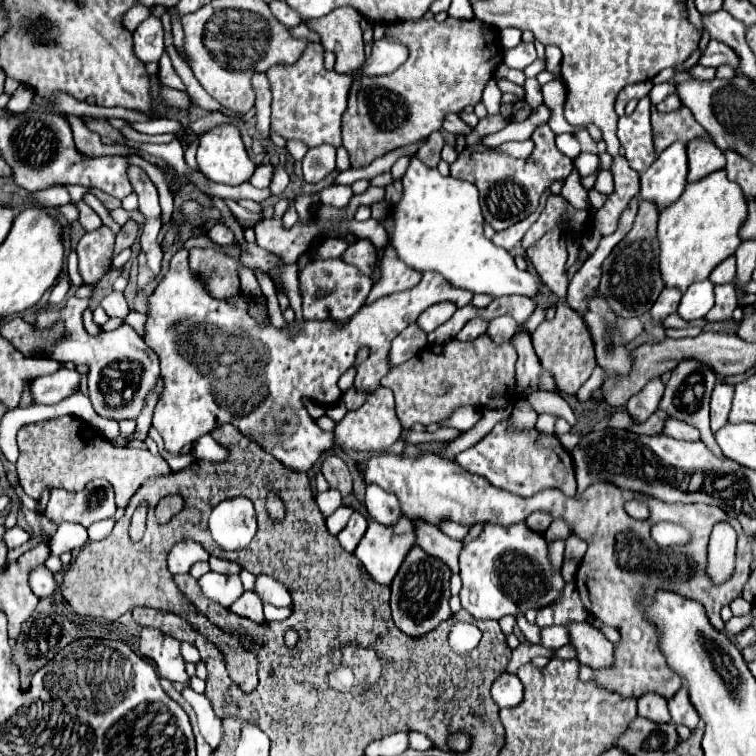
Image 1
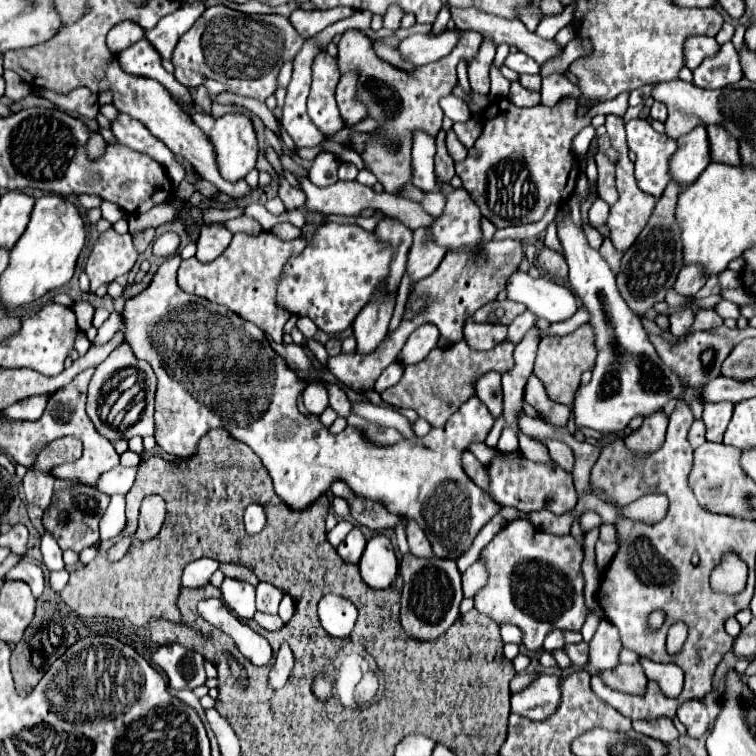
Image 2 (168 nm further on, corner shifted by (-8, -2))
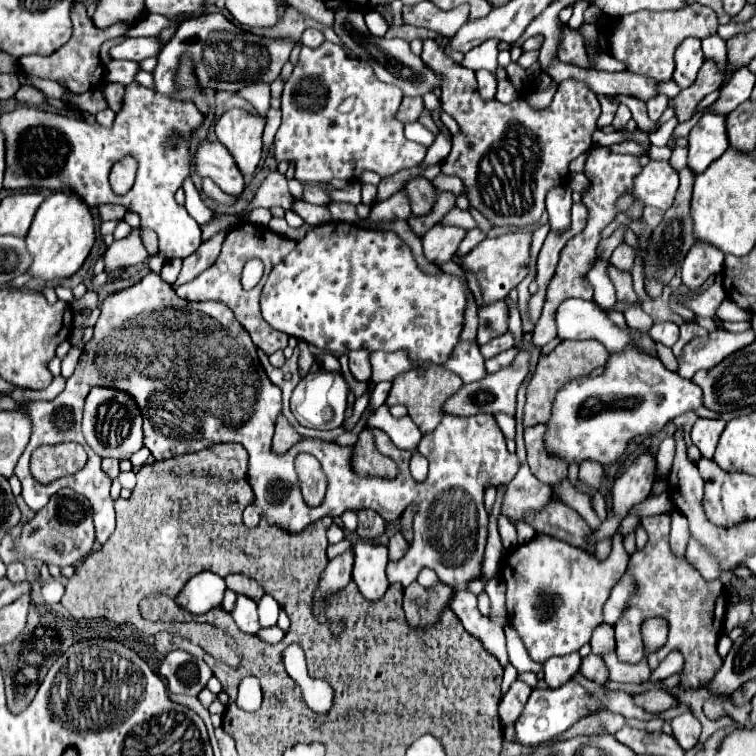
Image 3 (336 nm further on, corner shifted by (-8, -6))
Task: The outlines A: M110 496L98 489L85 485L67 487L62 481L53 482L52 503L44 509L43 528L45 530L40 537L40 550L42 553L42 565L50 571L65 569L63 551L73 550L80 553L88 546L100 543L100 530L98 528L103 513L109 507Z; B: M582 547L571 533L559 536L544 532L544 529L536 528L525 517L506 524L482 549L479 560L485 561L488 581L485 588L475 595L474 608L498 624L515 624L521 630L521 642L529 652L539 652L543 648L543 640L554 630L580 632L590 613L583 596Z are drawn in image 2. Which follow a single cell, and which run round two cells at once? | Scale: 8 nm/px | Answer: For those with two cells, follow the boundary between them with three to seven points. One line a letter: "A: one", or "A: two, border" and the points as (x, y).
A: two, border (45, 529), (55, 540), (63, 550)
B: one

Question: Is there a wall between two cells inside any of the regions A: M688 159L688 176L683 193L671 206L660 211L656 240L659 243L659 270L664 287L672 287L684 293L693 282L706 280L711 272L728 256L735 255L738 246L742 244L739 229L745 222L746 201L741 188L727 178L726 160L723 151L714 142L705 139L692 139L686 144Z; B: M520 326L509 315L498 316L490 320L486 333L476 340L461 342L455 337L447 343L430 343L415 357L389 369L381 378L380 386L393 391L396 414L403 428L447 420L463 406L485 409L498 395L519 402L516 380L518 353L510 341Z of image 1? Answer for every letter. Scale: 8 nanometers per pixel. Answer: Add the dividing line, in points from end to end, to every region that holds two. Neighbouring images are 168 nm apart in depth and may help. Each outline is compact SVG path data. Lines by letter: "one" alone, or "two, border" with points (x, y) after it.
A: two, border (723, 169), (717, 169), (703, 178), (688, 183)
B: two, border (486, 332), (497, 345), (509, 341)

